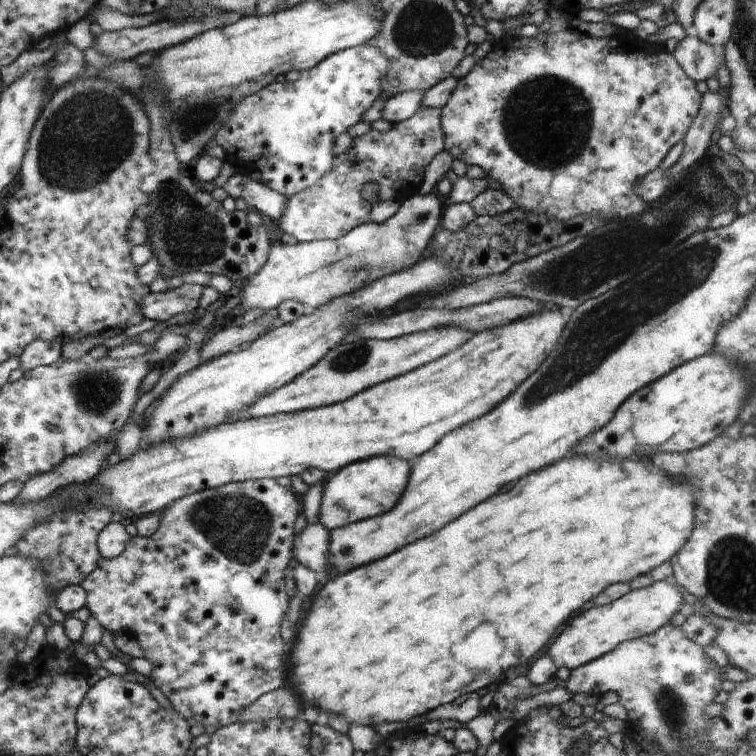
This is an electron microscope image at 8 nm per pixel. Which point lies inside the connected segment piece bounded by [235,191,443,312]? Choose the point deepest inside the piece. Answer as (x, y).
(313, 273)

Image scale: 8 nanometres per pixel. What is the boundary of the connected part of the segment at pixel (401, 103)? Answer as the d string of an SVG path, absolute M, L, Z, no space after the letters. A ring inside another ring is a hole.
M412 90L397 93L387 98L382 117L382 126L392 125L411 118L423 104L424 91Z

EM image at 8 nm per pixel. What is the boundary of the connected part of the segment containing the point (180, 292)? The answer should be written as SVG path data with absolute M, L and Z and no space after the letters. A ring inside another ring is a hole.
M183 284L180 288L164 293L150 292L140 303L145 319L167 321L173 316L193 312L200 305L204 287L198 284Z

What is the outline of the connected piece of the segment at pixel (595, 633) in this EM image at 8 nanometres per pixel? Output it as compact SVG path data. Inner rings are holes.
M671 580L653 582L642 589L632 589L609 606L601 605L590 608L587 612L576 616L554 640L548 653L560 669L574 669L593 662L604 654L616 649L622 642L641 638L656 632L671 622L672 617L681 611L683 604L679 586Z

